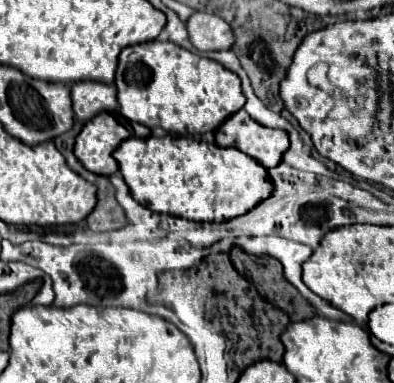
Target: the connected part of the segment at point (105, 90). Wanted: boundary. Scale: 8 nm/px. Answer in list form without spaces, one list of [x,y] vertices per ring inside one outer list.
[[[77,82],[71,88],[73,110],[79,122],[87,122],[99,112],[117,110],[115,86],[101,82]]]

